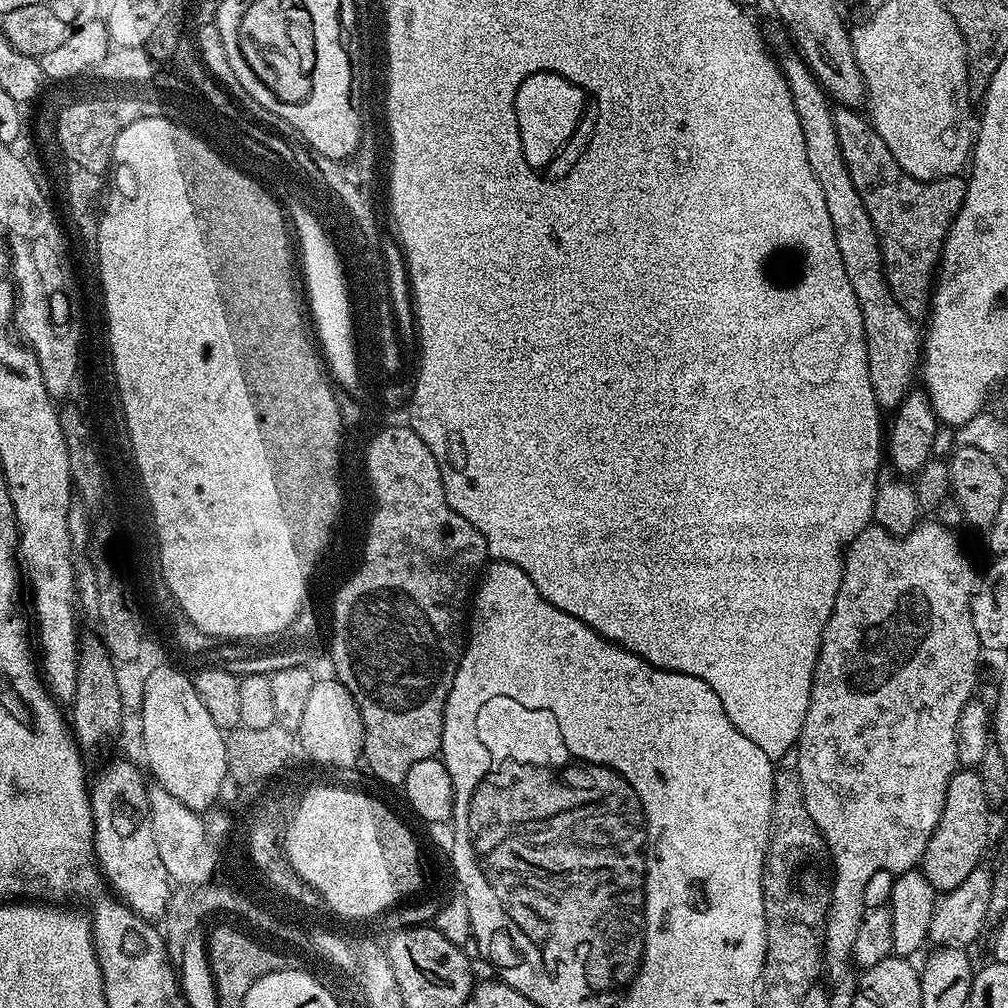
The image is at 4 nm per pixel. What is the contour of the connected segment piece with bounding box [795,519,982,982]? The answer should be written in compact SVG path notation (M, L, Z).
M925 519L906 536L892 536L886 529L869 526L854 538L844 554L844 573L838 590L838 598L834 602L834 610L824 627L820 639L820 653L816 659L816 669L812 675L810 690L810 706L806 710L806 722L802 726L800 742L795 749L798 754L798 775L800 788L804 792L804 805L814 818L818 830L828 844L830 864L834 871L830 876L832 902L828 905L824 922L824 959L822 972L832 982L849 975L853 963L852 951L860 923L865 914L864 891L866 882L878 870L886 870L893 874L911 872L923 861L926 842L930 842L930 834L934 826L938 826L938 818L942 818L942 810L946 802L946 786L952 775L958 770L958 714L968 700L973 699L976 688L976 667L980 664L980 639L978 630L974 630L972 617L972 594L978 580L978 572L972 569L972 560L964 553L960 540L944 524L936 520Z

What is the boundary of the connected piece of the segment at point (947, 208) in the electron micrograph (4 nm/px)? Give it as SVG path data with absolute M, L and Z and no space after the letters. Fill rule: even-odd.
M837 107L834 111L834 126L838 130L838 146L842 146L846 170L850 170L850 182L854 182L854 190L858 190L858 198L862 198L862 206L866 206L866 214L870 214L870 222L874 222L874 230L880 239L886 282L898 306L902 306L908 316L927 317L934 291L934 277L938 271L940 254L944 251L944 239L948 236L952 219L964 205L968 181L960 174L943 176L940 180L919 180L906 174L906 170L898 166L894 154L890 154L886 142L882 142L871 123L855 108Z

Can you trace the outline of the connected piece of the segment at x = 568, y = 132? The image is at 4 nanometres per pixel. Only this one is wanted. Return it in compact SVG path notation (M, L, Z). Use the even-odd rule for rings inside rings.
M535 72L518 86L516 117L526 162L543 170L564 151L586 111L584 89L556 72ZM585 100L585 104L584 104Z

